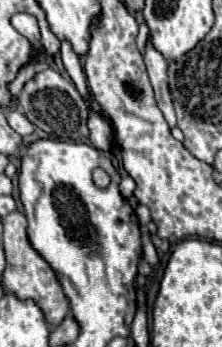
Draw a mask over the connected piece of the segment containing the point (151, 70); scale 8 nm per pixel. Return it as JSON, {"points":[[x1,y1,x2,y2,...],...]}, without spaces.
{"points":[[148,36,148,42,146,42,146,50,144,50,144,62,146,62,148,76,150,76,150,82,154,86,154,92,156,92,158,106,160,106,168,126,174,128,176,126,176,114,174,114,174,108,172,108,172,100,170,100,170,92,168,92,168,76,166,76,168,60,152,46,150,36]]}

